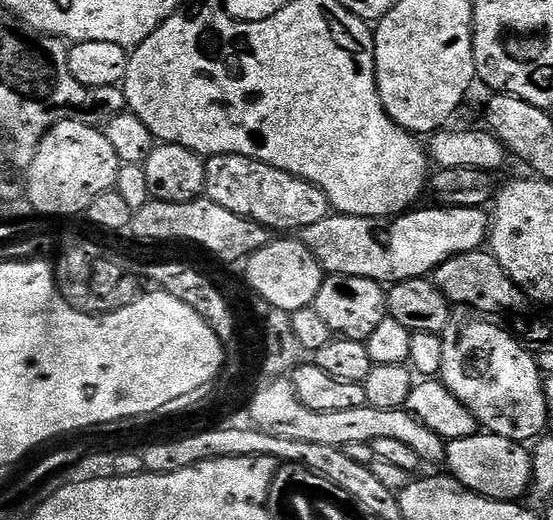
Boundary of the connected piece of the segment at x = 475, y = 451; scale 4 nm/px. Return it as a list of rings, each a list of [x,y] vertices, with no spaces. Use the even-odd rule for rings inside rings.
[[[477,434],[470,438],[447,441],[447,471],[464,488],[491,500],[520,502],[532,488],[532,452],[509,436]]]

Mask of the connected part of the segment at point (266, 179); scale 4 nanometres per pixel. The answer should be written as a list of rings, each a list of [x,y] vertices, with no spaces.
[[[210,156],[204,165],[207,199],[247,220],[261,224],[263,228],[293,228],[299,230],[322,222],[330,214],[326,194],[316,184],[278,170],[269,164],[245,156]]]

